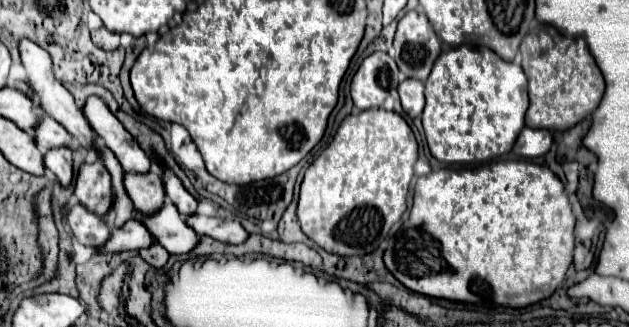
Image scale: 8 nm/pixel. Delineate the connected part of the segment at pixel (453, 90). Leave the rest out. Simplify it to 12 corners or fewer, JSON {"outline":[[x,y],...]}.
{"outline":[[486,46],[446,48],[422,124],[448,164],[512,150],[528,78]]}

